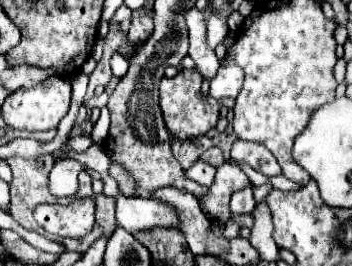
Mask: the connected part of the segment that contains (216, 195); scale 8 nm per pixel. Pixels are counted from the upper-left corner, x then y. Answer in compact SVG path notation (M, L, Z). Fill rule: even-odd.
M226 161L224 165L218 167L216 171L216 179L210 185L210 189L198 199L202 213L210 219L210 221L220 221L224 223L226 217L230 217L230 197L234 191L240 191L242 187L250 185L246 173L234 163L234 161Z

